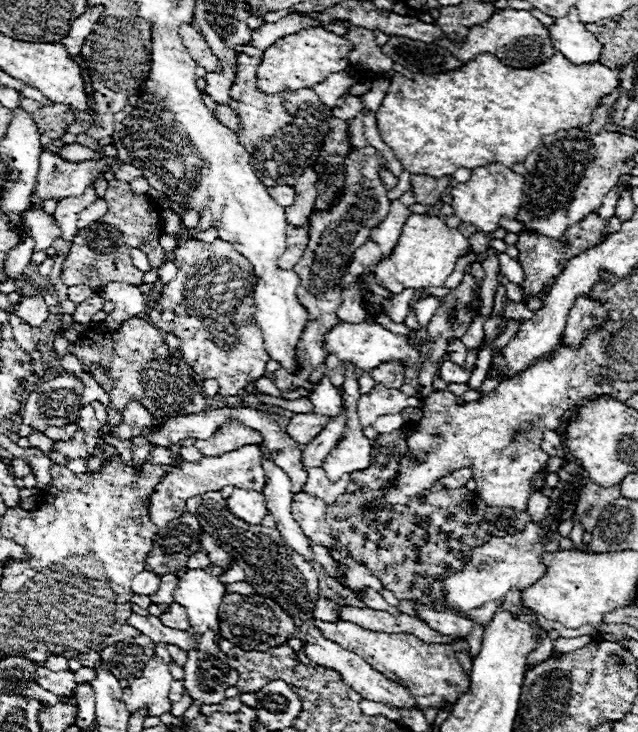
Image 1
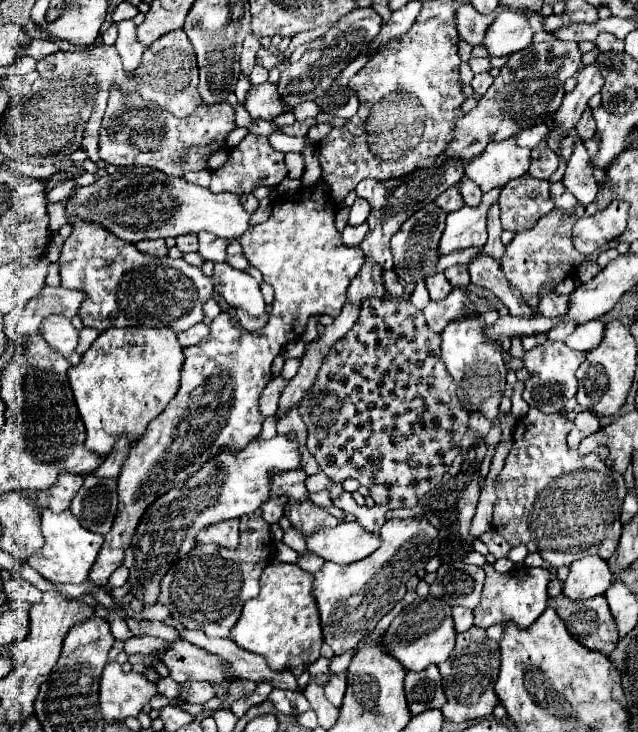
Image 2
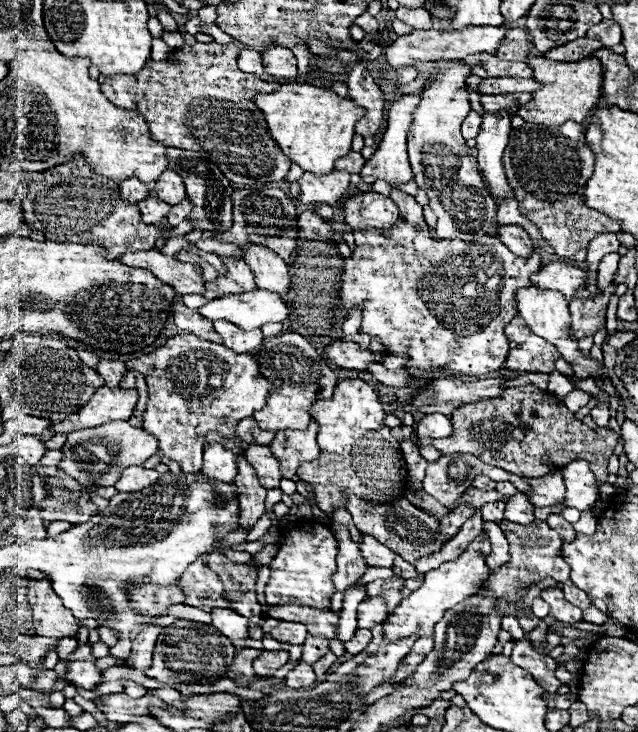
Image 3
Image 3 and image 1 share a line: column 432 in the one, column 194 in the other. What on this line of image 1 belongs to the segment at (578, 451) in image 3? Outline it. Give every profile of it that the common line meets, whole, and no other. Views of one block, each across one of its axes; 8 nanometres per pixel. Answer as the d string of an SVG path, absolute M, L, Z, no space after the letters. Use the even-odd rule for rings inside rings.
M226 420L220 430L214 432L208 440L194 440L194 446L200 450L202 456L220 456L232 450L238 450L246 444L260 444L262 436L258 432L252 432L252 428L246 428L238 420Z

